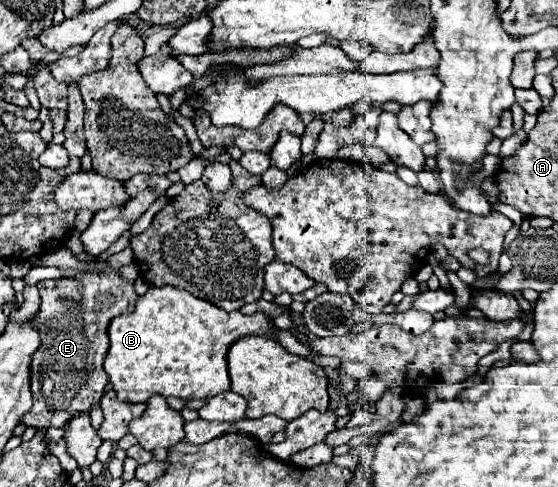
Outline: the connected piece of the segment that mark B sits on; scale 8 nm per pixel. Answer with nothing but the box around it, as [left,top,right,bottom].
[104,287,274,403]

